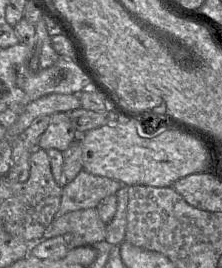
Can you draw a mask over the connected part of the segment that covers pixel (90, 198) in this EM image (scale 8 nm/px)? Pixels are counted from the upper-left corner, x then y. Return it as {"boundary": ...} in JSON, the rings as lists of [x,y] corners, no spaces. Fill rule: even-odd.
{"boundary":[[[82,170],[62,187],[60,206],[55,217],[72,211],[96,208],[104,198],[116,194],[121,186],[114,179]]]}

